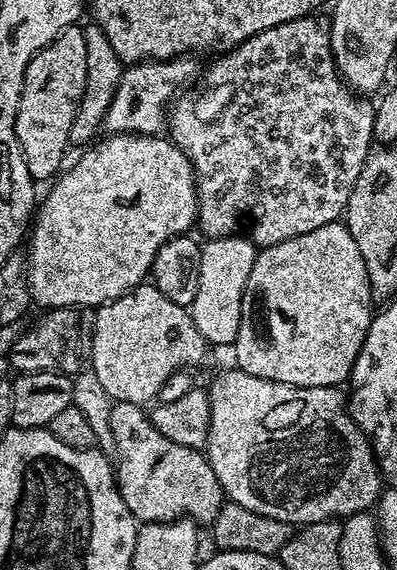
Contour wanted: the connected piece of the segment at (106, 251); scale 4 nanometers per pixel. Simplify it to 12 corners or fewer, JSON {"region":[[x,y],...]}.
{"region":[[112,134],[37,203],[42,308],[147,281],[198,220],[169,137]]}

